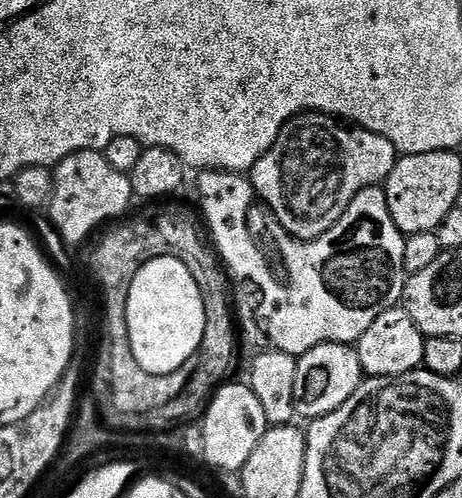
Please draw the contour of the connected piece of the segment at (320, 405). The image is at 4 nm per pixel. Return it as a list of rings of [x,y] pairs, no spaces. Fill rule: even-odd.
[[[327,342],[310,352],[299,355],[298,373],[294,376],[294,408],[301,419],[321,418],[334,408],[342,408],[359,388],[365,377],[360,367],[360,357],[351,345],[342,342]]]

